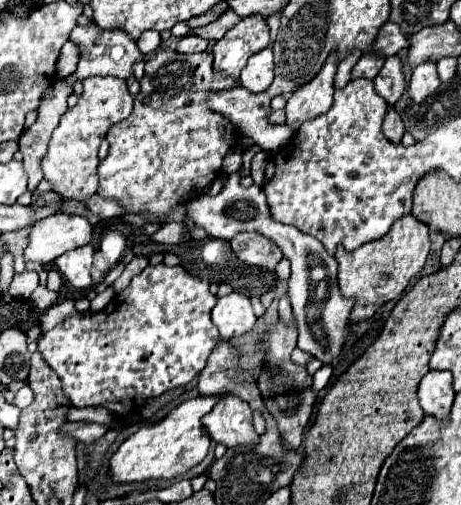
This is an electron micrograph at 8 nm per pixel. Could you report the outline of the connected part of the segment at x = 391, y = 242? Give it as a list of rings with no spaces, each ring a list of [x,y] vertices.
[[[410,214],[396,220],[392,230],[376,242],[368,242],[352,252],[348,252],[340,246],[340,250],[334,256],[338,260],[340,294],[344,298],[354,300],[354,308],[350,312],[350,322],[356,324],[356,322],[368,320],[374,316],[374,312],[382,304],[396,300],[404,292],[408,282],[424,268],[428,250],[430,250],[428,226],[424,226],[422,222],[416,222],[416,218],[412,218]]]

